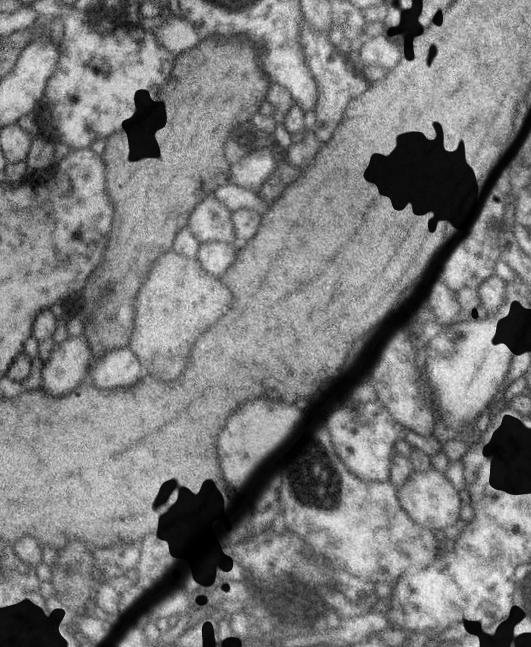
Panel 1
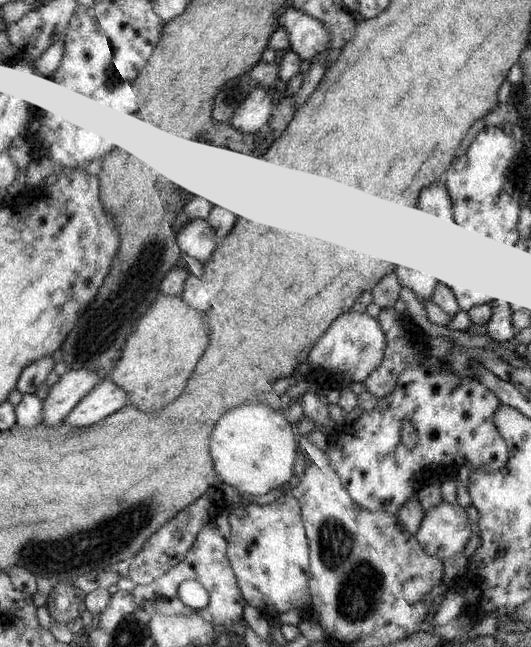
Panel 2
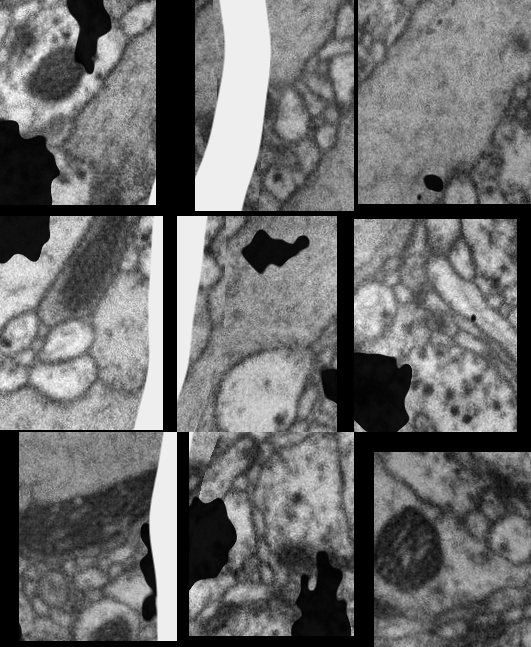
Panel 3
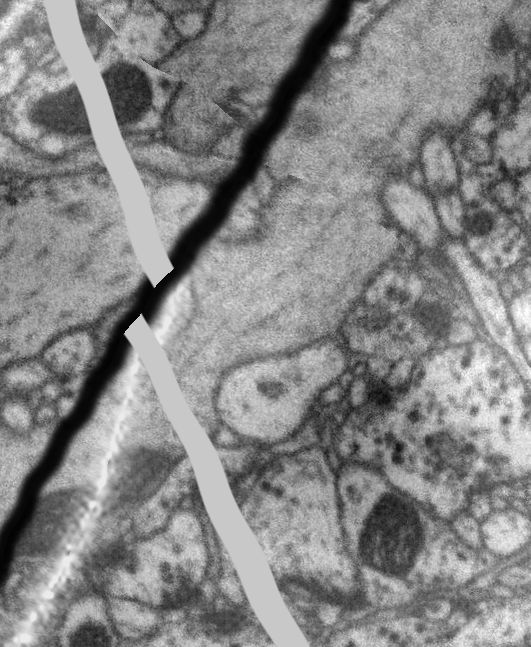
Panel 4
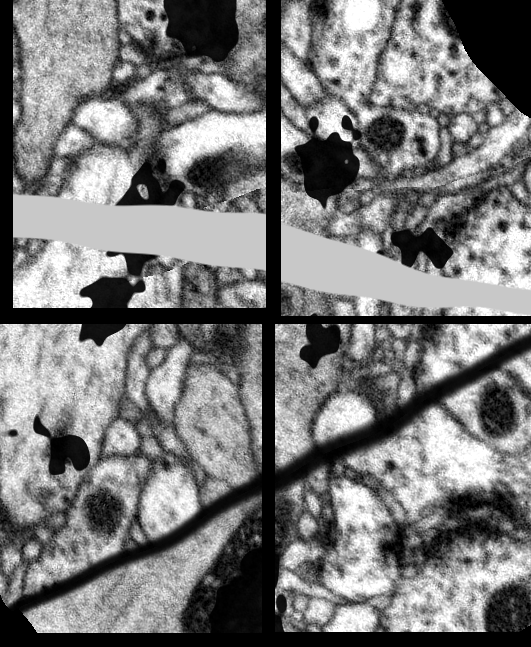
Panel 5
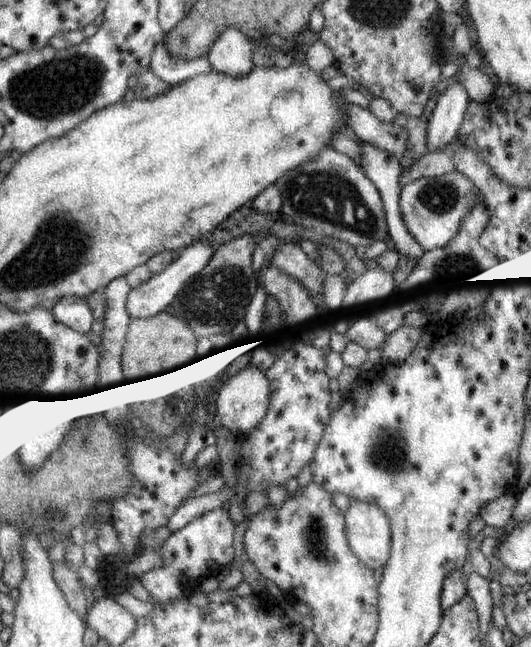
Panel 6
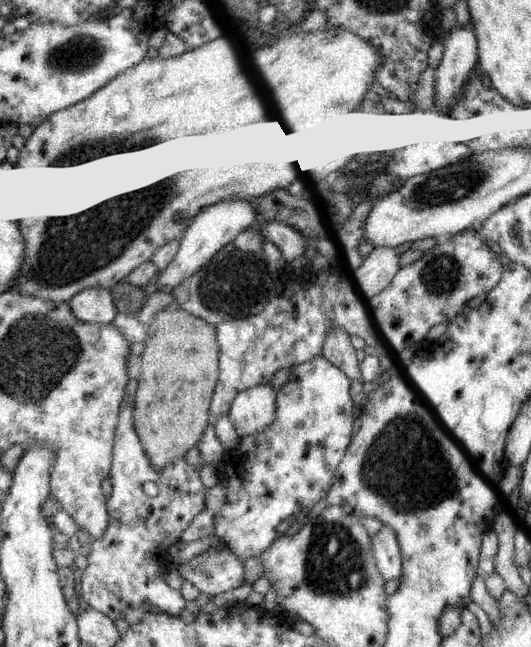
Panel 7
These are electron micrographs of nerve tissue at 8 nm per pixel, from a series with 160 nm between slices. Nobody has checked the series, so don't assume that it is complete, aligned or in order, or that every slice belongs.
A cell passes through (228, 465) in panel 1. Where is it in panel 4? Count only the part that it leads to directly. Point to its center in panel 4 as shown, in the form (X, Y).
(261, 404)

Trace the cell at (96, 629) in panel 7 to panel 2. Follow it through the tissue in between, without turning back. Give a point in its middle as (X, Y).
(173, 633)

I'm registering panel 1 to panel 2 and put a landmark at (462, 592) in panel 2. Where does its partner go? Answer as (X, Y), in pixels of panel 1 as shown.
(467, 575)

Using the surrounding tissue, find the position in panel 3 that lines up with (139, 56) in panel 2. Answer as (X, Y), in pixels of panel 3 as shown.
(100, 78)

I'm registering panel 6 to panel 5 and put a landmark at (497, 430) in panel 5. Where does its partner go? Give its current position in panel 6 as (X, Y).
(359, 555)

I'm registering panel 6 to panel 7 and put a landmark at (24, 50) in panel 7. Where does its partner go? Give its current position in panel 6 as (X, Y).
(8, 77)

